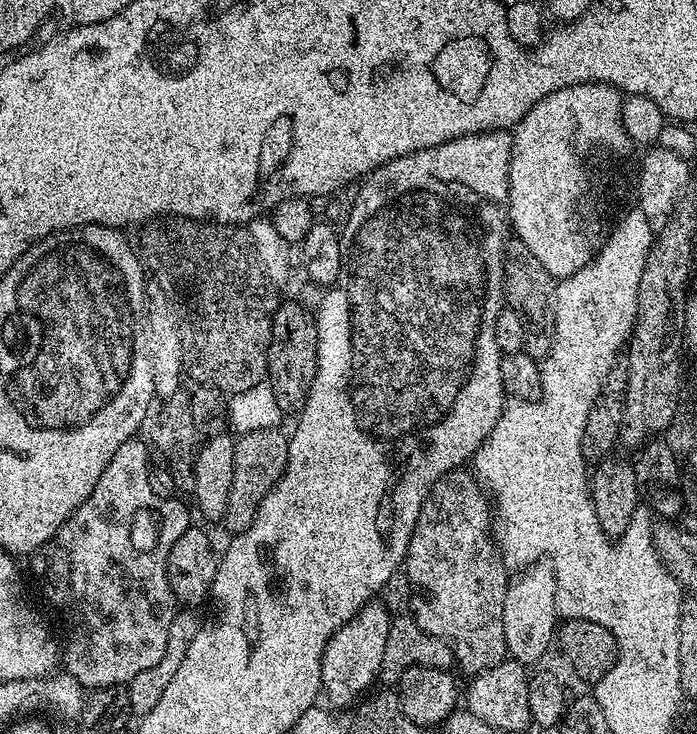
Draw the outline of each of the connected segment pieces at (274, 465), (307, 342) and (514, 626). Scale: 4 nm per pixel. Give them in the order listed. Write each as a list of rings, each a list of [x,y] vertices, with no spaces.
[[[279,427],[266,430],[254,430],[243,433],[235,441],[234,450],[234,482],[230,482],[230,499],[226,502],[226,514],[222,521],[229,533],[244,532],[254,522],[254,514],[266,494],[284,477],[288,465],[289,437],[280,433]]]
[[[297,302],[281,303],[272,319],[272,341],[268,347],[267,383],[272,385],[281,413],[303,412],[316,381],[318,366],[318,326],[314,312]]]
[[[540,562],[531,570],[524,570],[520,576],[511,581],[506,590],[506,602],[502,606],[502,630],[506,634],[506,646],[508,656],[516,663],[525,666],[536,664],[551,649],[554,644],[554,637],[558,627],[558,613],[556,611],[556,574],[547,563]]]

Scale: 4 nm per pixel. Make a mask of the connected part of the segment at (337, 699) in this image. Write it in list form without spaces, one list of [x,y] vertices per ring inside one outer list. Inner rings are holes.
[[[369,602],[354,619],[340,627],[328,640],[323,652],[320,683],[324,698],[327,698],[329,702],[326,702],[331,707],[353,707],[368,692],[366,690],[372,684],[375,685],[391,621],[391,614],[388,614],[380,602]]]

